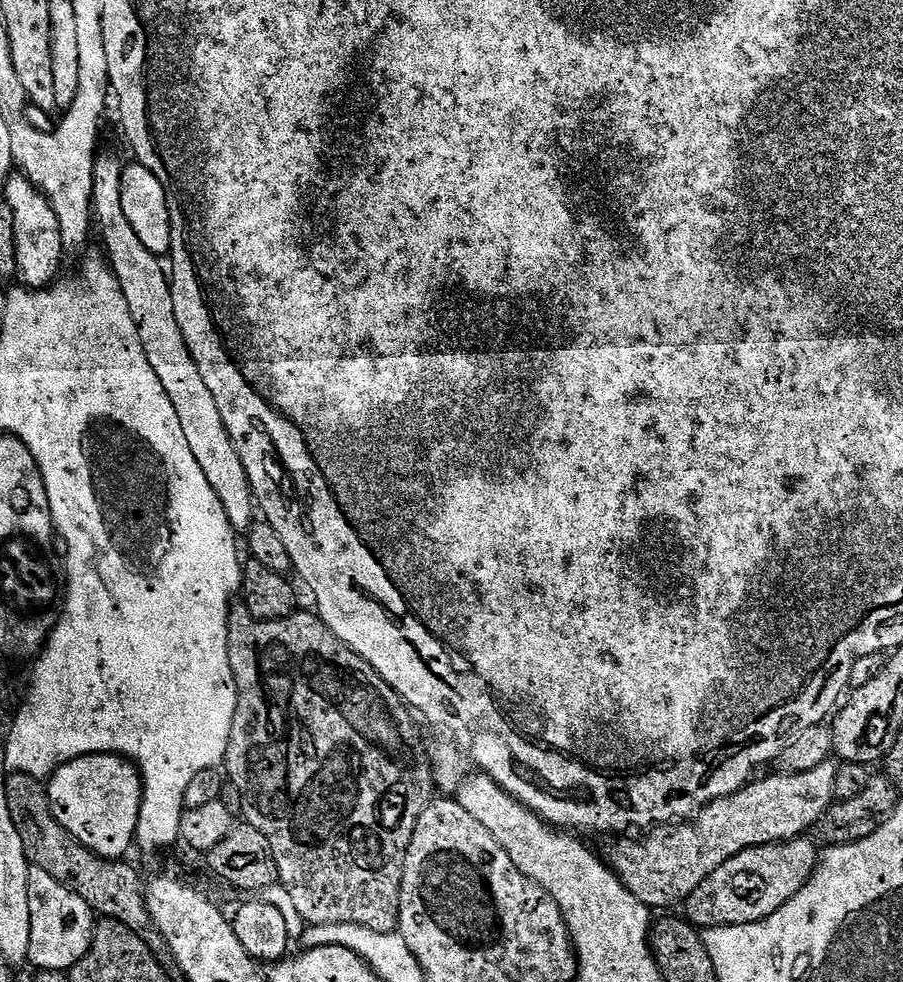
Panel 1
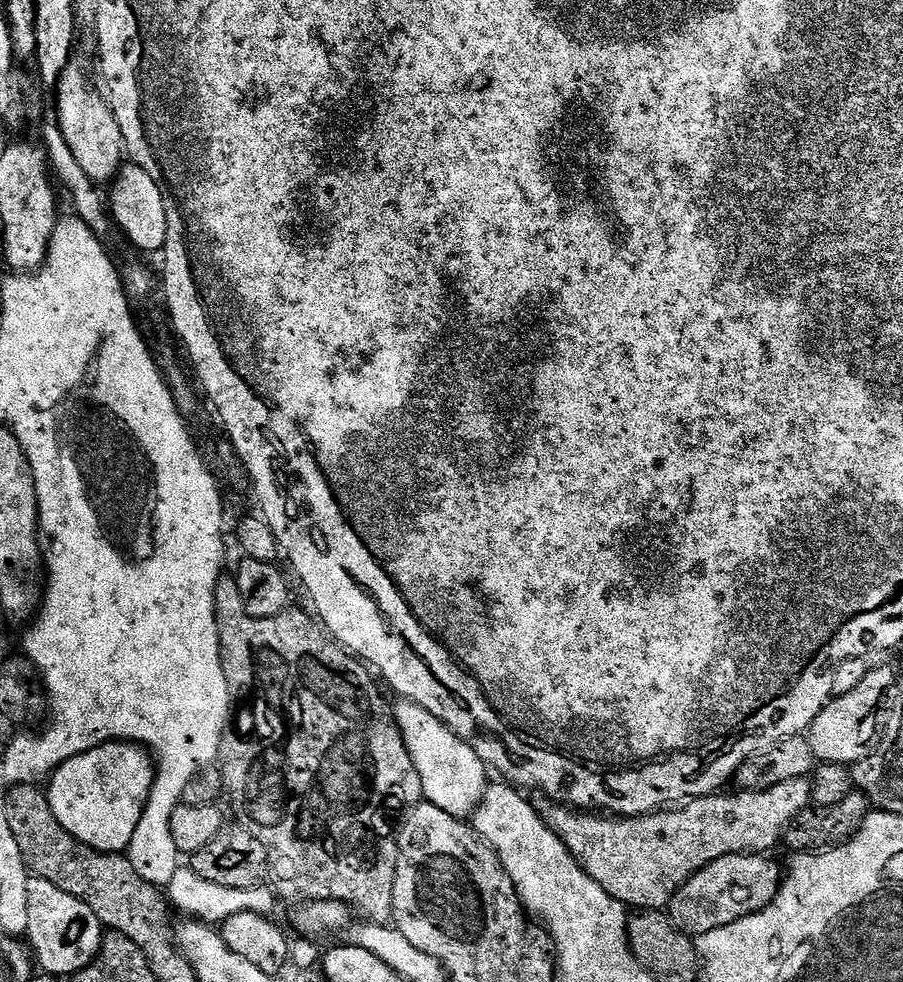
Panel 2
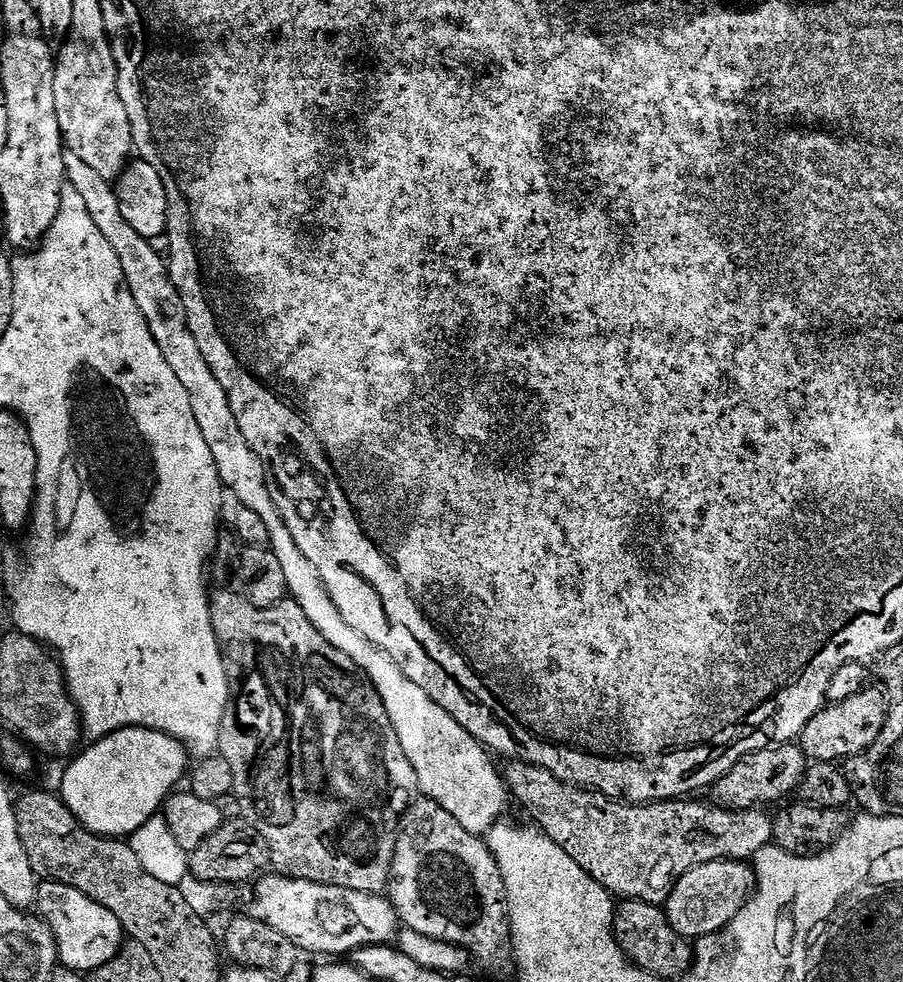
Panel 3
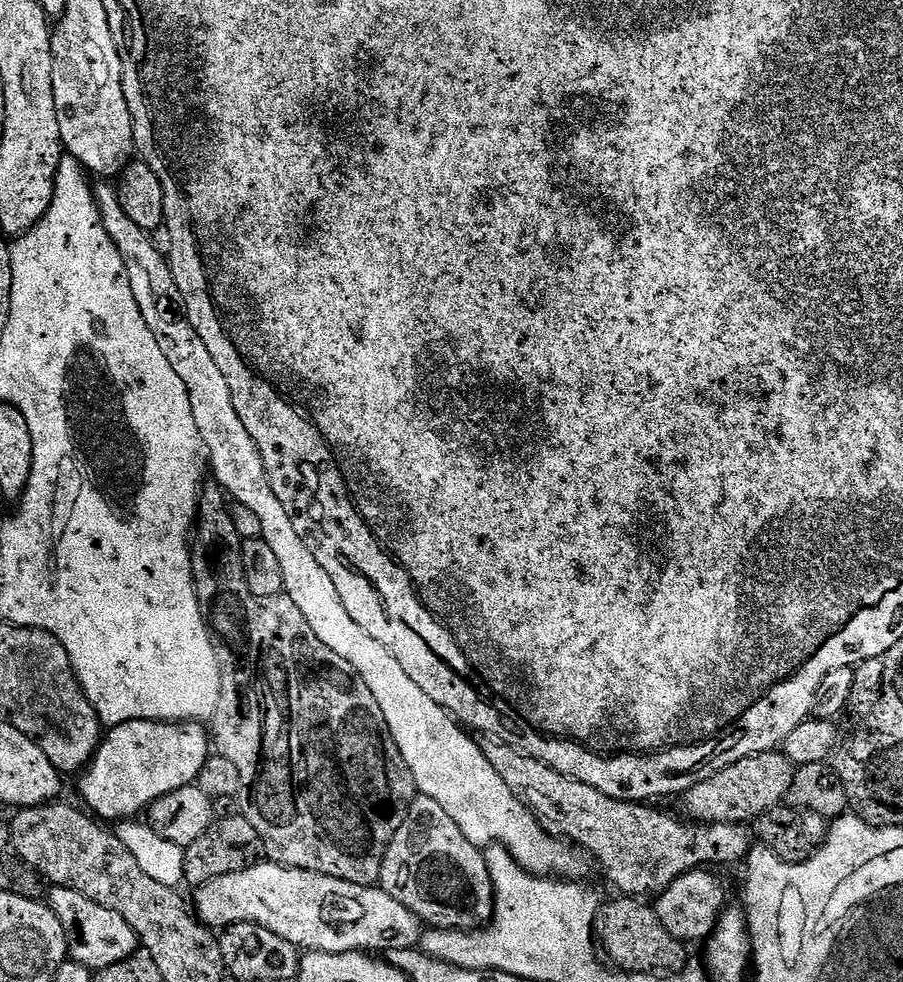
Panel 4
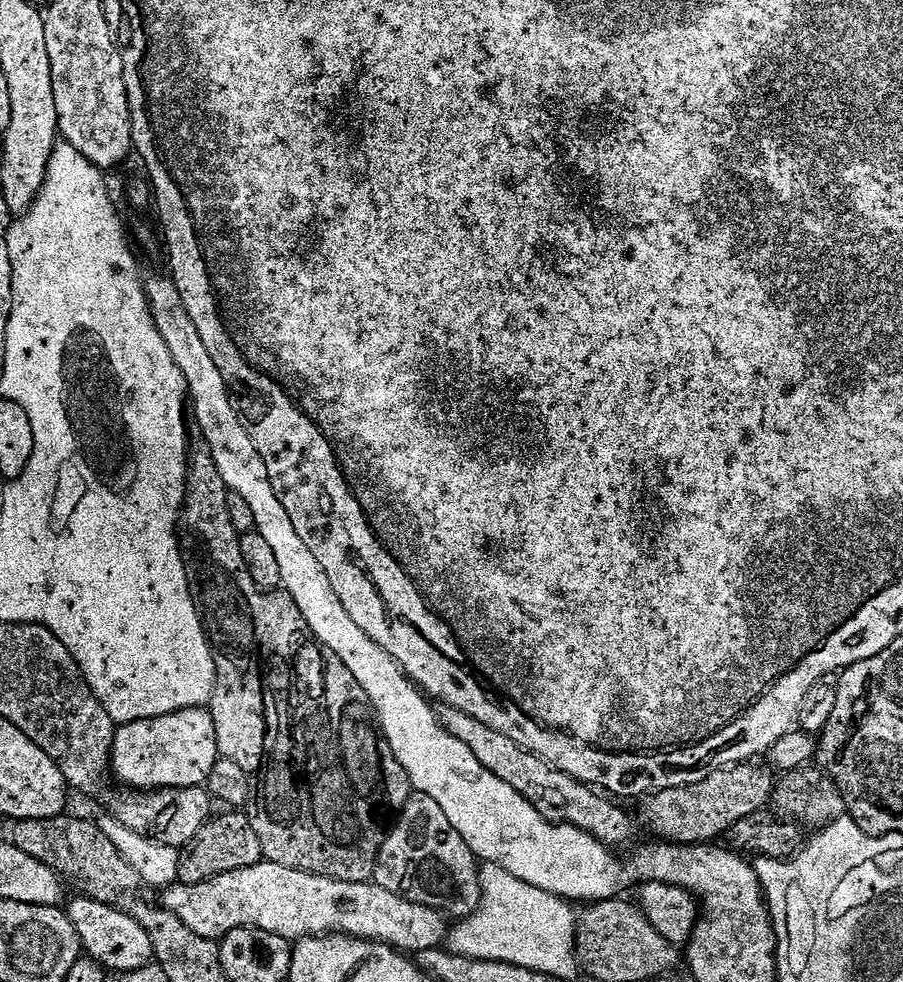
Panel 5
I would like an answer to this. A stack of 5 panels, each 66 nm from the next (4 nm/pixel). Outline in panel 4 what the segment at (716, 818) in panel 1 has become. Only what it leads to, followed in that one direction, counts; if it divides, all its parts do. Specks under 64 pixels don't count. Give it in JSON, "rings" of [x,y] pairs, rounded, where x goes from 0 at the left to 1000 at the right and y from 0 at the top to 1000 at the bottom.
{"rings":[[[536,752],[530,755],[532,763],[536,766],[538,776],[543,776],[543,780],[547,780],[548,786],[556,791],[556,796],[560,796],[560,800],[565,800],[565,804],[575,815],[584,821],[588,827],[594,830],[599,841],[610,849],[610,851],[619,851],[625,857],[637,862],[643,867],[649,866],[658,875],[664,879],[664,884],[669,887],[669,892],[683,904],[683,909],[690,910],[695,914],[718,914],[723,910],[730,910],[736,904],[742,902],[742,898],[750,896],[755,890],[767,886],[779,885],[781,882],[793,882],[788,880],[815,880],[827,873],[828,868],[835,863],[835,851],[825,840],[822,839],[777,839],[761,833],[754,833],[752,830],[743,831],[740,827],[730,827],[729,824],[722,823],[726,821],[719,821],[713,817],[701,817],[698,815],[681,815],[671,809],[667,809],[667,804],[658,804],[658,800],[649,800],[649,796],[640,796],[635,790],[625,790],[618,784],[614,784],[609,780],[605,780],[598,774],[594,774],[590,770],[584,770],[581,766],[575,766],[573,762],[566,762],[563,758],[556,757],[555,754],[547,754],[544,752]]]}

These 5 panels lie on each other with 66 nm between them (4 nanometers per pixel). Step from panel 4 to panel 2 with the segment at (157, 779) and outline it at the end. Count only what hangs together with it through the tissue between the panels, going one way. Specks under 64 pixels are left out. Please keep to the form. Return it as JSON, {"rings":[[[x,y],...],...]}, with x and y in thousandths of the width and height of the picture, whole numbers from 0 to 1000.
{"rings":[[[126,754],[123,758],[112,758],[109,762],[102,762],[97,766],[86,768],[82,772],[78,772],[65,782],[56,787],[58,795],[51,801],[51,810],[54,817],[54,823],[63,833],[68,841],[72,843],[79,850],[86,855],[110,868],[127,868],[130,870],[141,869],[144,857],[148,853],[148,845],[153,845],[153,837],[157,837],[159,832],[159,822],[164,819],[164,814],[168,808],[168,801],[173,794],[174,779],[171,777],[169,771],[166,769],[163,761],[156,760],[153,757],[143,757],[135,754]]]}

